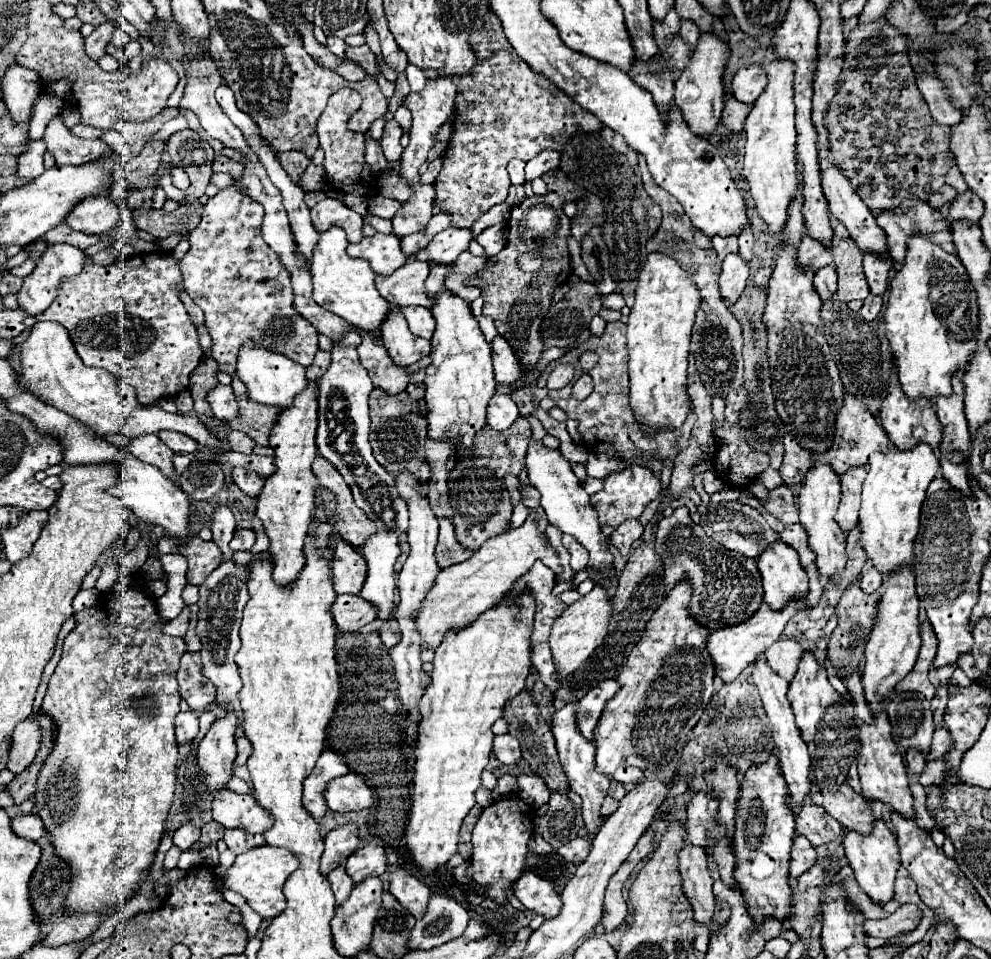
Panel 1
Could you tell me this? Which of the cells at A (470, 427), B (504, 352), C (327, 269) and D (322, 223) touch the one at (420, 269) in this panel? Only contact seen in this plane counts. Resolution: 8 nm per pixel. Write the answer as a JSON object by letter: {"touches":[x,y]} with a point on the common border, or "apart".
{"A":{"touches":[426,287]},"B":"apart","C":{"touches":[380,293]},"D":"apart"}

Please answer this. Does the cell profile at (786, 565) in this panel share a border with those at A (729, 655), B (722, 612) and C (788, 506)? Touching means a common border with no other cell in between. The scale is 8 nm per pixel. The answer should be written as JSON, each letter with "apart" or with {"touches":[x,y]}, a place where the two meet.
{"A":{"touches":[781,608]},"B":{"touches":[761,580]},"C":"apart"}

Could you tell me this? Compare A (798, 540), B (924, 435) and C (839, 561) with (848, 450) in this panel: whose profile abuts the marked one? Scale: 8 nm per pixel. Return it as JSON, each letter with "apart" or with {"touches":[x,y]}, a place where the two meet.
{"A":"apart","B":{"touches":[884,431]},"C":{"touches":[830,466]}}

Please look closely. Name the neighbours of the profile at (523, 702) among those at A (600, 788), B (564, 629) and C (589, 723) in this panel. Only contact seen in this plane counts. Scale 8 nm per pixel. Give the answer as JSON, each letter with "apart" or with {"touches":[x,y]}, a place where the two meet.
{"A":{"touches":[558,756]},"B":"apart","C":"apart"}

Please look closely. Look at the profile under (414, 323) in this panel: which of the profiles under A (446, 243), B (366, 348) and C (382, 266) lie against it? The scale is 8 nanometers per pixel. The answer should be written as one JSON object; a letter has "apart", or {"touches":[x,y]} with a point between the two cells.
{"A":"apart","B":"apart","C":"apart"}

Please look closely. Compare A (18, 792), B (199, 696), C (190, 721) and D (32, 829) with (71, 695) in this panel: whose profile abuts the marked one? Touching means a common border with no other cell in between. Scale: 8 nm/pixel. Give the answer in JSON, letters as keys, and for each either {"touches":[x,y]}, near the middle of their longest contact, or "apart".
{"A":{"touches":[36,782]},"B":{"touches":[176,674]},"C":{"touches":[174,729]},"D":{"touches":[42,822]}}

